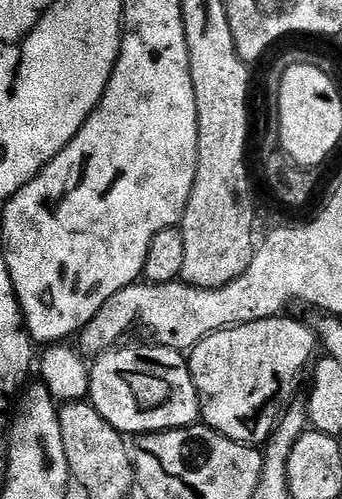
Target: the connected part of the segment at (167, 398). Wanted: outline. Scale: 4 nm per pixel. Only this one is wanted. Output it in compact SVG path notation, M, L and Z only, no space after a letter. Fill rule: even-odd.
M135 341L132 347L119 346L123 345L115 345L110 349L104 350L107 352L95 364L92 362L89 367L89 402L91 406L99 410L101 417L105 417L105 421L109 421L109 425L113 425L121 433L128 433L127 431L135 431L134 433L154 433L157 431L173 431L176 427L194 427L200 422L199 394L195 388L195 382L191 376L191 369L184 352L175 351L172 347L160 347L150 341Z

